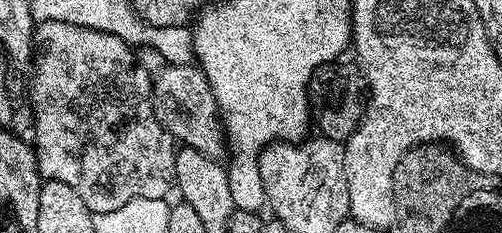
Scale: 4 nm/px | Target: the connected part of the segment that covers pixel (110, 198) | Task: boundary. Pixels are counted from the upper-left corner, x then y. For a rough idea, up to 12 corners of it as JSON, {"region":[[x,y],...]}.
{"region":[[35,27],[44,179],[92,215],[166,199],[177,143],[117,36]]}

